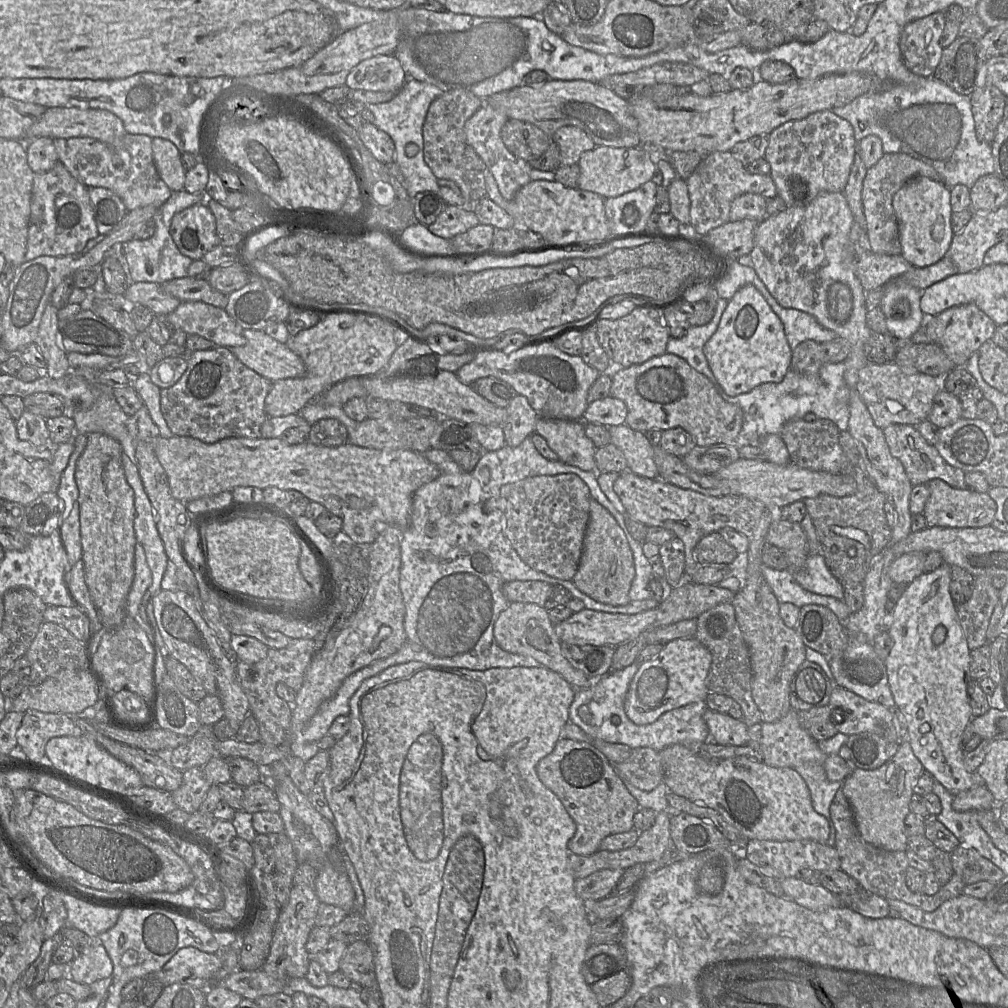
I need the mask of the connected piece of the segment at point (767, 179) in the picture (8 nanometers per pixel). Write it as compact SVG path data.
M730 151L703 156L686 182L690 197L690 225L694 230L690 236L696 239L730 221L731 204L738 196L745 193L756 193L765 198L777 196L777 188L770 174L750 173Z

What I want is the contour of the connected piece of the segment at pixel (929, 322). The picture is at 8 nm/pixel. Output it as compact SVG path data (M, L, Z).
M975 304L953 306L938 315L927 317L916 337L910 341L932 342L939 345L957 366L965 366L973 353L978 353L980 347L991 340L997 325Z

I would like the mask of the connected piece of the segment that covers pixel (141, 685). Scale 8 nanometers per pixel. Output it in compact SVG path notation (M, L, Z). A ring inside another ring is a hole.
M129 616L117 628L102 628L93 635L91 662L110 700L117 692L129 690L148 700L155 710L158 696L158 685L154 679L155 656L154 644L137 621Z

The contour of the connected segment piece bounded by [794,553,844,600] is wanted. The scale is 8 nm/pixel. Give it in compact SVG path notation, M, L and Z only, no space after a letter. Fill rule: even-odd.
M821 553L807 556L804 568L794 572L799 585L807 591L838 600L844 599L844 591L840 582L828 569Z

